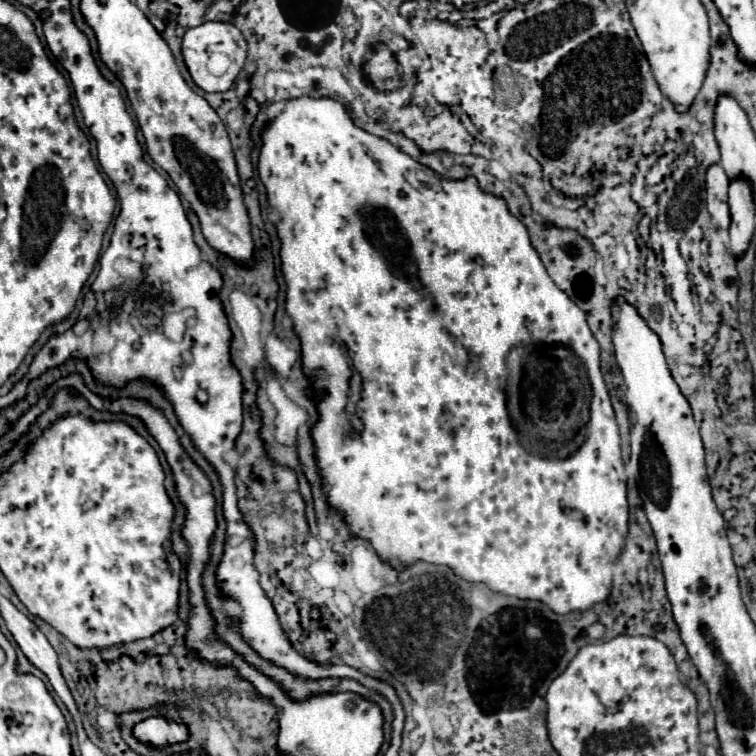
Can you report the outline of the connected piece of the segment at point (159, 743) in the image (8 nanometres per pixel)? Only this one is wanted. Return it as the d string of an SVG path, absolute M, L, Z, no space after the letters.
M150 718L134 726L134 736L150 746L162 748L166 744L174 744L180 740L186 740L186 728L180 724L174 724L166 718Z

